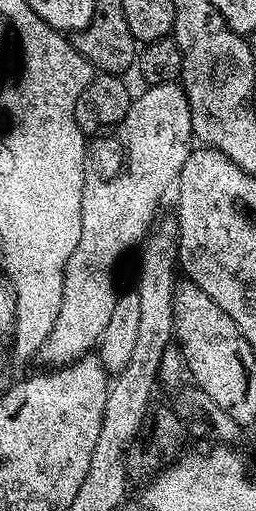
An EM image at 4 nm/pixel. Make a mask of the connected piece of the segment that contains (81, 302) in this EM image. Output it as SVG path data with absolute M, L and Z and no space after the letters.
M172 81L149 85L146 91L133 99L122 122L111 130L93 135L87 143L83 164L82 235L74 254L67 260L58 318L55 319L55 324L38 353L39 359L42 358L48 363L45 365L63 367L79 360L95 347L105 332L120 293L120 286L116 280L118 266L124 254L133 247L134 250L148 234L155 221L158 202L167 192L168 186L179 179L181 168L191 152L193 142L189 100L183 87Z

